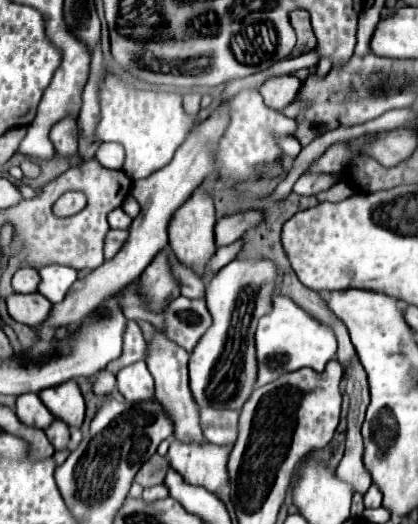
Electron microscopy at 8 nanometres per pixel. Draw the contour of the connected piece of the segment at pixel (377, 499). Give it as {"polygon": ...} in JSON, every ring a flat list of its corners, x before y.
{"polygon":[[371,486,365,494,365,508,379,508,381,506,381,494,379,494,379,488,377,486]]}

